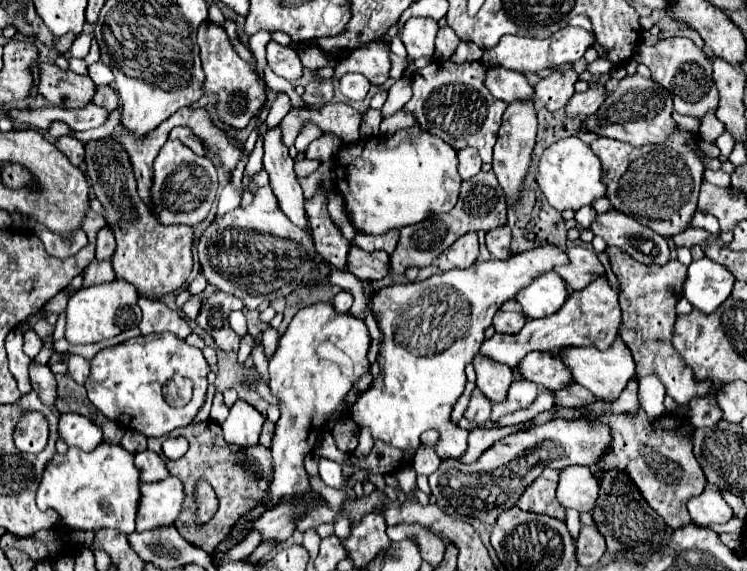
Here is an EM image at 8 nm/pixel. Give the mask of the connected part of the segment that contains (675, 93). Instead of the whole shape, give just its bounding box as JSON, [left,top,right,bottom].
[637,36,719,122]

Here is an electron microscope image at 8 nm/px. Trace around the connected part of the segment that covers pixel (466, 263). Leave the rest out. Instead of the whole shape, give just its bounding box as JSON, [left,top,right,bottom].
[439,232,479,272]

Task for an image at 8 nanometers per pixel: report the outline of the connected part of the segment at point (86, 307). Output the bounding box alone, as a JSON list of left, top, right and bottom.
[65,280,141,344]

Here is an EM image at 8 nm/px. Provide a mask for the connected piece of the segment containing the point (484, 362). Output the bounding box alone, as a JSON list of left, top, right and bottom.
[473,356,513,402]

